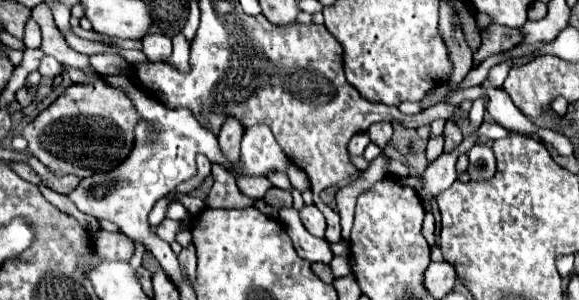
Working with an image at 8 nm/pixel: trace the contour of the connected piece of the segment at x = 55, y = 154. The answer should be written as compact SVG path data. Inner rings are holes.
M92 76L84 84L68 86L46 110L42 110L22 132L28 140L28 152L36 156L54 176L74 174L88 178L110 172L122 164L134 144L134 126L140 122L132 100L122 96L120 88L104 84L104 78Z

